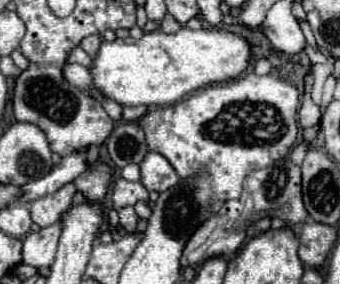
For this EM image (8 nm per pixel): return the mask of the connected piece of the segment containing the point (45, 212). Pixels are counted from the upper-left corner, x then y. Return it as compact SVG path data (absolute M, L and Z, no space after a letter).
M67 183L59 191L55 191L53 195L47 195L47 197L41 197L39 201L33 201L29 205L33 223L37 223L39 227L49 227L55 221L59 221L59 217L71 207L73 195L75 195L75 185Z

